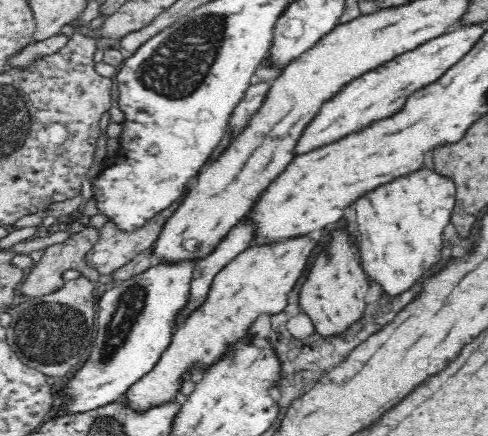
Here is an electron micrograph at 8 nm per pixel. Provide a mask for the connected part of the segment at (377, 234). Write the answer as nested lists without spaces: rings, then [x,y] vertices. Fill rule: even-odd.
[[[424,164],[418,170],[412,170],[405,175],[393,178],[377,186],[373,191],[361,194],[354,202],[357,209],[358,241],[362,257],[362,268],[369,276],[369,280],[378,281],[390,297],[396,297],[408,290],[414,282],[420,280],[426,272],[437,268],[444,259],[441,250],[442,231],[451,220],[450,212],[454,208],[454,179],[438,173],[435,168]]]

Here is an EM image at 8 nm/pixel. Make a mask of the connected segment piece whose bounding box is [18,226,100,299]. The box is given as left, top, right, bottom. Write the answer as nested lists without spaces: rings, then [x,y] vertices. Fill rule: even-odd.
[[[87,226],[82,232],[78,232],[78,234],[74,234],[74,236],[69,236],[64,242],[54,244],[54,246],[47,248],[36,266],[31,268],[31,271],[27,271],[28,275],[18,290],[19,294],[22,294],[21,296],[23,296],[23,298],[27,296],[26,298],[32,297],[39,299],[41,296],[57,291],[59,288],[62,288],[64,283],[61,274],[68,269],[80,270],[83,277],[92,283],[98,281],[100,274],[94,269],[88,268],[85,263],[85,254],[97,243],[98,237],[99,230]]]

